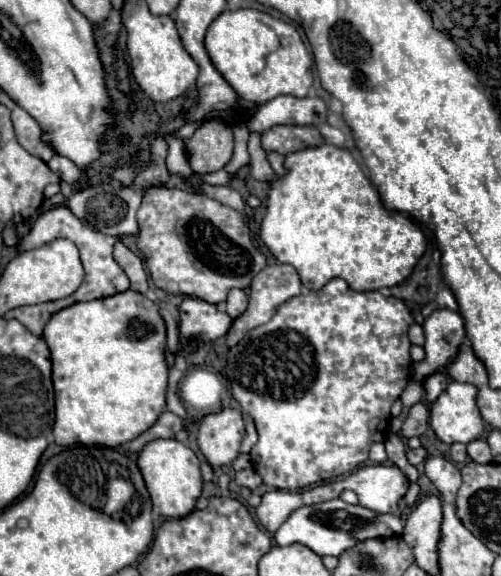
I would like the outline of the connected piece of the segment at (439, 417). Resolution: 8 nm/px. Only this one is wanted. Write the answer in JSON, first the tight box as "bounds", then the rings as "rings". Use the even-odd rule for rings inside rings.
{"bounds":[430,381,484,445],"rings":[[[450,381],[444,393],[432,403],[430,425],[438,439],[448,445],[478,439],[484,431],[484,421],[476,407],[474,385]]]}

